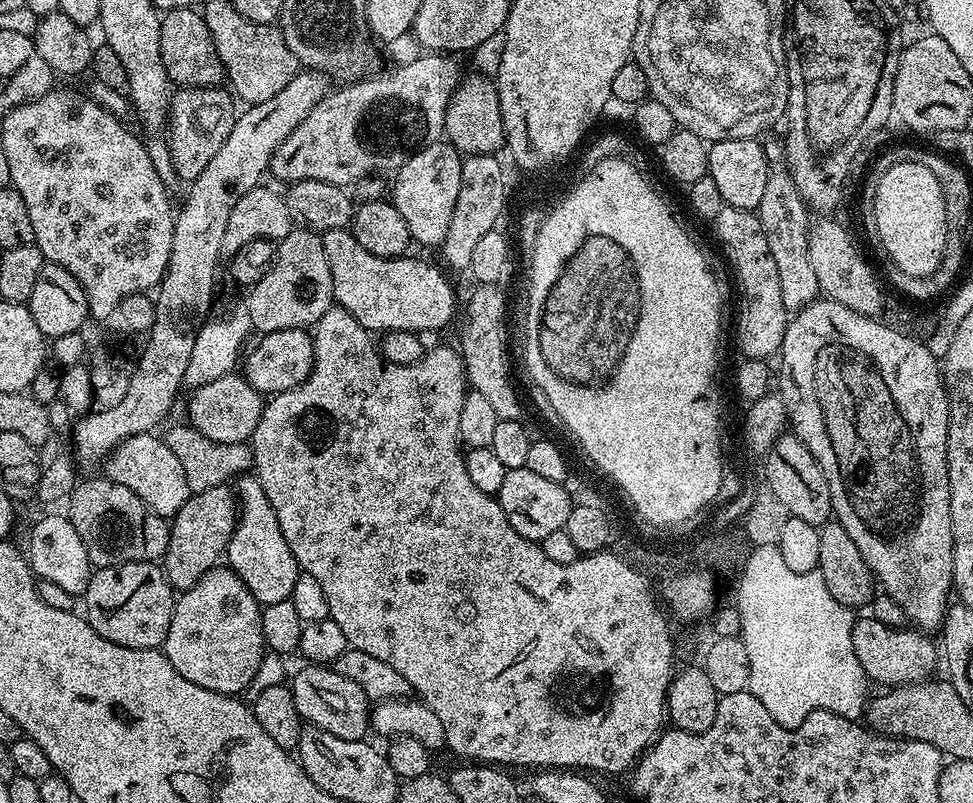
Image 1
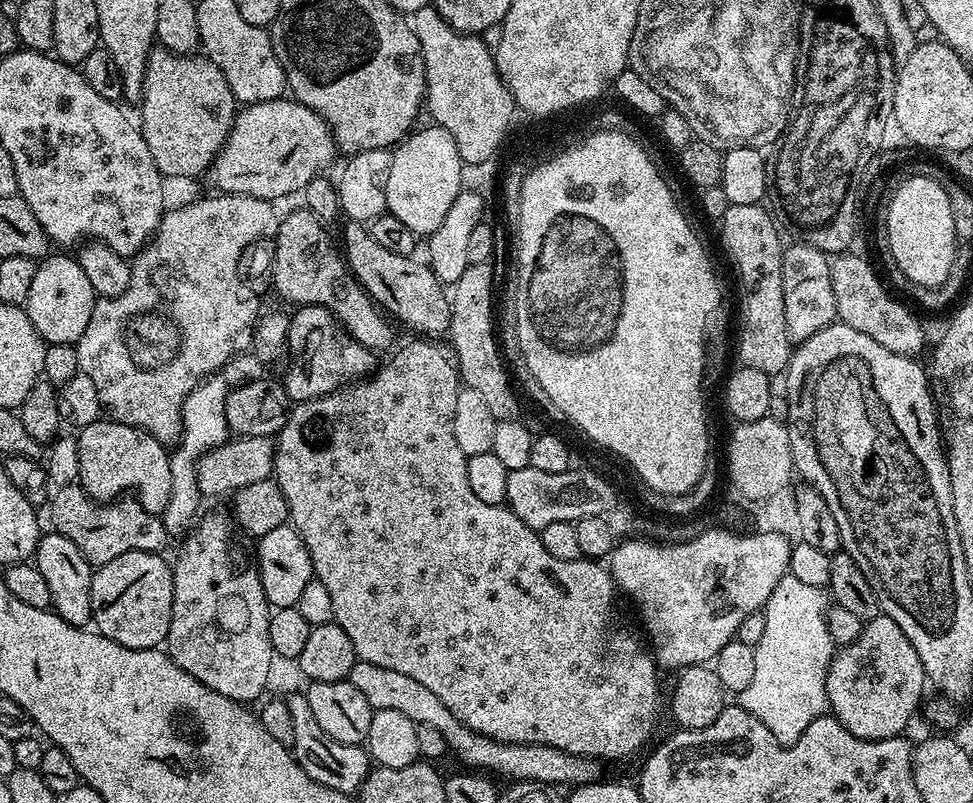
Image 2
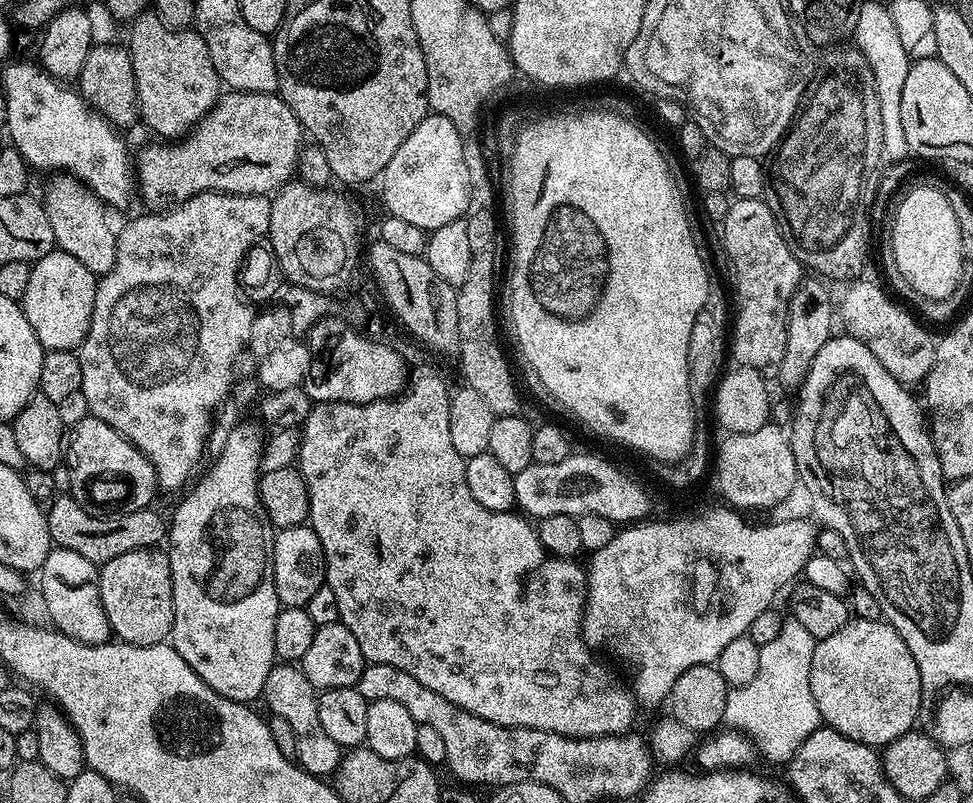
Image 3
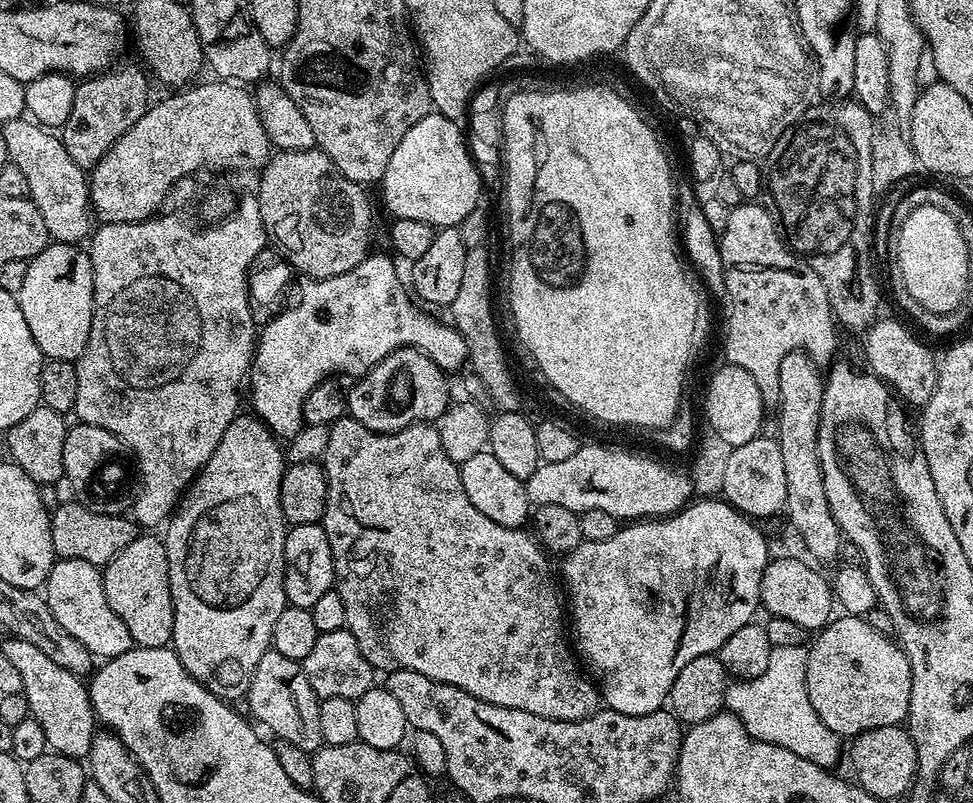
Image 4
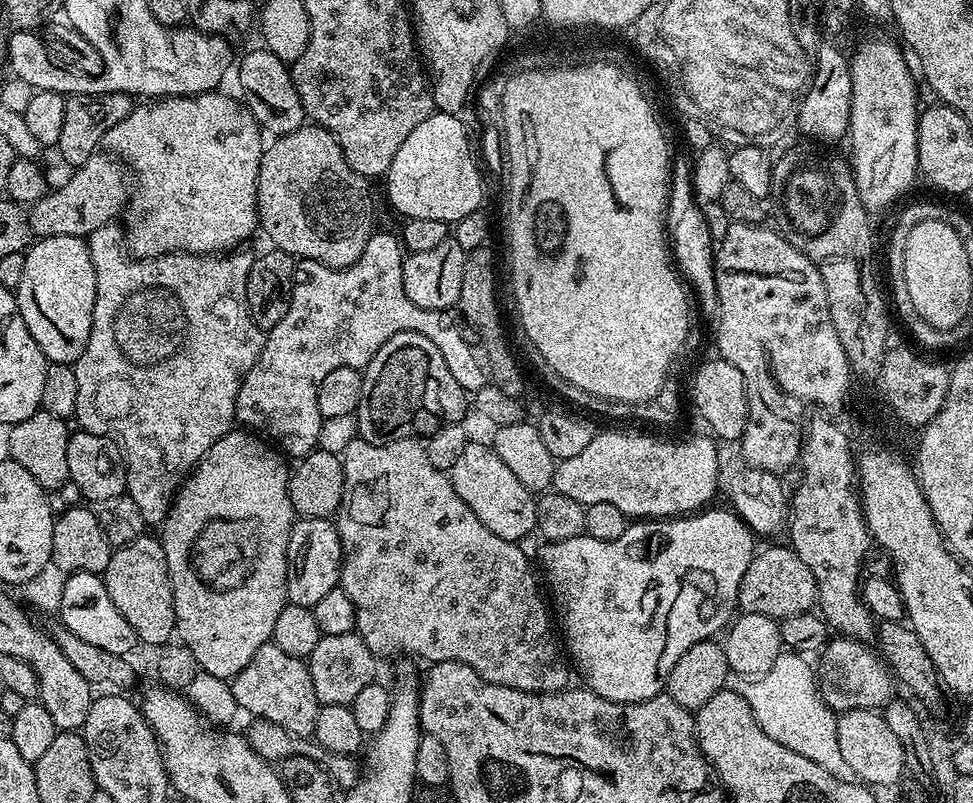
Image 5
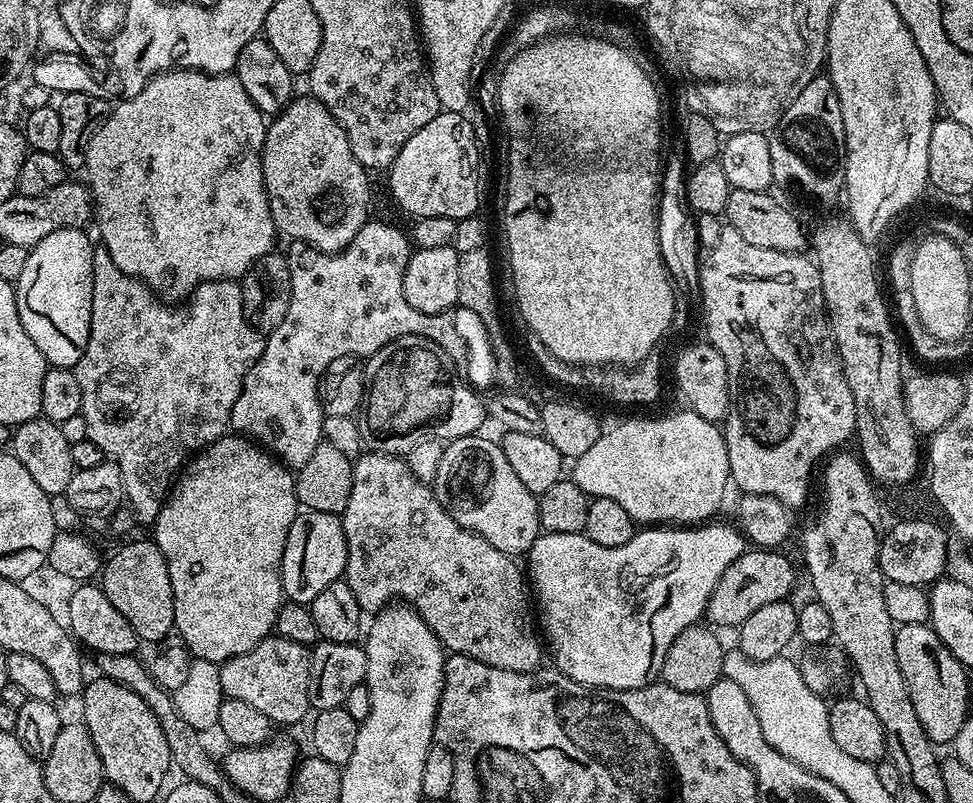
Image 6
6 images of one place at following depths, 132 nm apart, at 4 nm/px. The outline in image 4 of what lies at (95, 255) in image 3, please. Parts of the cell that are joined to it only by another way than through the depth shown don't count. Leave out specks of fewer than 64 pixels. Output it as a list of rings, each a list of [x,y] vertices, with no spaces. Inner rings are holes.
[[[31,118],[5,121],[2,135],[6,138],[10,162],[18,166],[26,178],[27,199],[38,206],[38,214],[42,214],[42,222],[46,222],[49,237],[58,244],[79,245],[87,241],[94,231],[94,213],[88,192],[89,177],[85,169],[79,168],[74,158],[66,154],[63,139],[55,131],[41,128]]]

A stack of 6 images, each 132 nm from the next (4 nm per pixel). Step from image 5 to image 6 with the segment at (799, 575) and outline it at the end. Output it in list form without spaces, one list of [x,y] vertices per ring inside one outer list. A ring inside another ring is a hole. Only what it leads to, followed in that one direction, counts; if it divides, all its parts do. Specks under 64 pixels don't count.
[[[746,550],[730,565],[726,574],[722,574],[706,613],[707,619],[712,619],[711,623],[717,629],[735,629],[746,622],[754,610],[791,597],[792,587],[796,584],[796,568],[782,553],[780,550]]]

